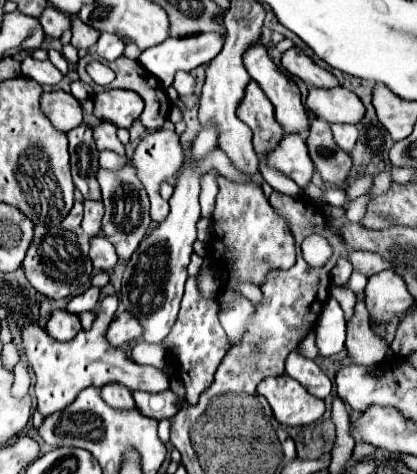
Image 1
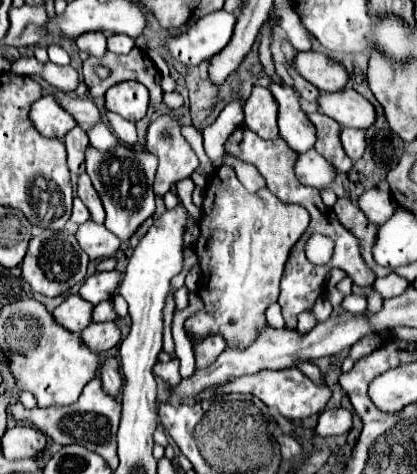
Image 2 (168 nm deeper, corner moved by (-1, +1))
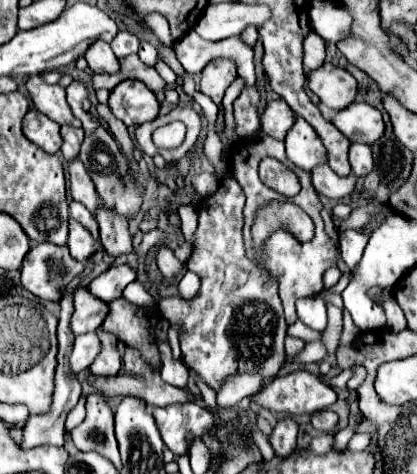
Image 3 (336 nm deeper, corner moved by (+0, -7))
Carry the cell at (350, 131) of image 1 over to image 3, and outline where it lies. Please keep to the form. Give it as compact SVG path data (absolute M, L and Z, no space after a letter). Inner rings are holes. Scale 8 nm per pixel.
M351 144L349 162L355 176L367 176L373 170L373 154L367 144Z

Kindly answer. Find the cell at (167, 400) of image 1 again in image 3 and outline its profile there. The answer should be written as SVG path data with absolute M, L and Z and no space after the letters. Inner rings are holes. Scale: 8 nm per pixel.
M297 370L285 376L275 376L263 390L251 398L267 410L279 414L315 414L329 408L337 394L331 386L323 384L315 374L307 370Z

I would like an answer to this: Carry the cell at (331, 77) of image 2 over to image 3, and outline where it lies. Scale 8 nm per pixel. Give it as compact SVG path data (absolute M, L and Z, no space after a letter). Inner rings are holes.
M333 64L309 72L309 88L319 96L321 104L333 110L343 110L357 98L357 80Z

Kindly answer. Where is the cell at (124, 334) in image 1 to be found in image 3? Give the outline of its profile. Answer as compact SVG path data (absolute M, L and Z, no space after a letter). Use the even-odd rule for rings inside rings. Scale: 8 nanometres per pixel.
M89 332L89 334L81 334L75 338L75 348L73 348L73 354L69 356L69 366L71 366L71 372L73 374L79 374L81 370L87 370L95 356L99 354L101 350L101 342L97 338L95 332Z

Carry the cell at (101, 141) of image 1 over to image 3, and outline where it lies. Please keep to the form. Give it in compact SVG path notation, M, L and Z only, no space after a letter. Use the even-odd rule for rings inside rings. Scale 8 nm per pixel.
M31 76L27 80L27 90L33 100L35 110L45 114L57 124L69 124L69 126L81 126L81 122L71 114L71 108L65 100L65 88L59 84L49 86L39 76Z

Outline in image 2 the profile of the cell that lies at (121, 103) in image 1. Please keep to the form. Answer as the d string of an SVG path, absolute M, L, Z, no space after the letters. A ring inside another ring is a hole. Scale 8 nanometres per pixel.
M120 82L106 92L106 110L138 122L148 110L148 90L140 82Z

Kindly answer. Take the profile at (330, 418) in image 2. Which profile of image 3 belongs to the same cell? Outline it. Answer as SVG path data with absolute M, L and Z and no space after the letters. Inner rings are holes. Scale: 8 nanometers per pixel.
M321 410L317 414L311 416L311 426L315 430L323 430L323 432L331 432L337 426L337 414L331 410Z

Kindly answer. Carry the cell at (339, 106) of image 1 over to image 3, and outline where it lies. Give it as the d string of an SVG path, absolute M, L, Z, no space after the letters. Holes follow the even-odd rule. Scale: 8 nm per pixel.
M353 102L349 108L343 108L333 118L333 124L351 140L361 144L373 144L377 142L383 132L385 124L381 118L381 112L365 102Z

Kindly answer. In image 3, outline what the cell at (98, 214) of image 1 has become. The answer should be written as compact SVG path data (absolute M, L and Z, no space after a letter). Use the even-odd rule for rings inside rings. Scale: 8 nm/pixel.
M71 160L69 162L69 180L71 180L73 200L85 204L95 214L99 196L95 192L95 184L93 184L93 180L89 180L89 172L81 164L81 160Z

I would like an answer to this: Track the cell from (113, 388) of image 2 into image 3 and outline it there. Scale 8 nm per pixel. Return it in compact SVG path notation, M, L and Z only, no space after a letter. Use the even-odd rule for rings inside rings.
M97 328L97 334L99 334L99 340L101 340L101 352L97 356L97 360L91 364L91 372L95 376L115 376L121 368L121 356L119 356L119 350L117 350L117 336L103 330L103 328Z

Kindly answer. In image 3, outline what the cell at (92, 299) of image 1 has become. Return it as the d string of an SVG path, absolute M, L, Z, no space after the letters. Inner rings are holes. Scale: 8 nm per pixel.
M113 264L101 276L91 280L89 292L105 302L113 302L133 280L135 280L135 270L129 264Z

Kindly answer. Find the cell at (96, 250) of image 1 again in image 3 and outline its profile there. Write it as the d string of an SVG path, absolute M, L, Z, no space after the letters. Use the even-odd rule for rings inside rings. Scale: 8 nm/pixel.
M73 218L69 220L67 246L71 250L71 256L77 258L79 262L85 262L89 256L93 256L95 252L99 252L99 242L95 242L91 238L91 234L77 220L73 220Z

